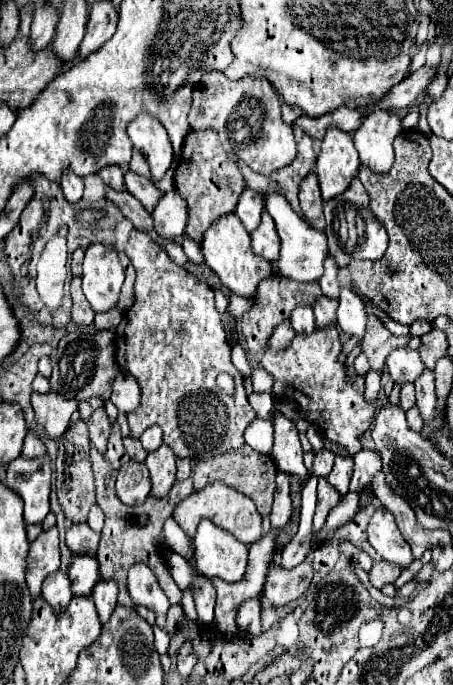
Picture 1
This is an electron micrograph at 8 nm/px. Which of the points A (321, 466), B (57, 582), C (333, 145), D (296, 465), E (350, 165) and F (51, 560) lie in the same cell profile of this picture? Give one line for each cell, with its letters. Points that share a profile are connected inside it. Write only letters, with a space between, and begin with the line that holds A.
A
B
C E
D
F

